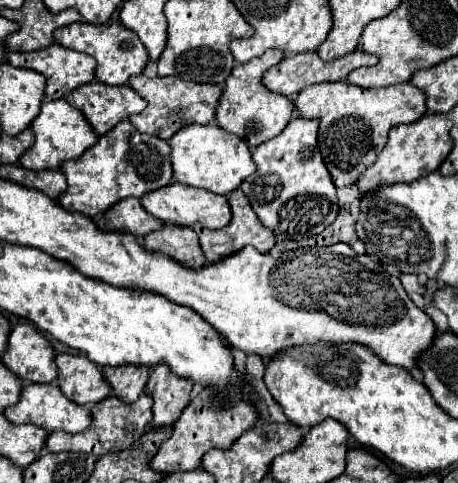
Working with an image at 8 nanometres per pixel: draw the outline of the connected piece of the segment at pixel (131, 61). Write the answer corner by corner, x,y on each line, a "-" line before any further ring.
75,22
55,32
55,42
75,52
85,52
97,60
97,80
109,86
123,86
133,74
141,74
149,62
147,48
135,32
121,24
87,24

